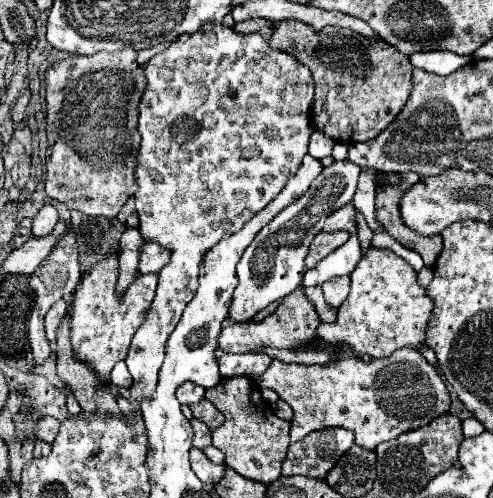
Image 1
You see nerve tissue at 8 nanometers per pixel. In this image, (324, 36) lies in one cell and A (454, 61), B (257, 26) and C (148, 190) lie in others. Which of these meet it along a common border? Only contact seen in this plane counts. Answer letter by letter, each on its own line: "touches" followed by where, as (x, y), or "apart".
A: touches (410, 62)
B: touches (272, 30)
C: touches (310, 75)

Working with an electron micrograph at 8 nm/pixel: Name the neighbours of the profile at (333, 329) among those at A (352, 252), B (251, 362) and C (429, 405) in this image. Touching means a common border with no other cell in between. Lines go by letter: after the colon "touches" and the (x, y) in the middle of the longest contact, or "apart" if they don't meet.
A: touches (356, 265)
B: touches (265, 354)
C: touches (307, 364)

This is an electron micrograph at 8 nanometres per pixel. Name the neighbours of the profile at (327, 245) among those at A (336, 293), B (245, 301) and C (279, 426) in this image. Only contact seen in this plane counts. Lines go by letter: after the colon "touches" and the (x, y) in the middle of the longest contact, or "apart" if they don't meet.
A: apart
B: touches (309, 247)
C: apart

